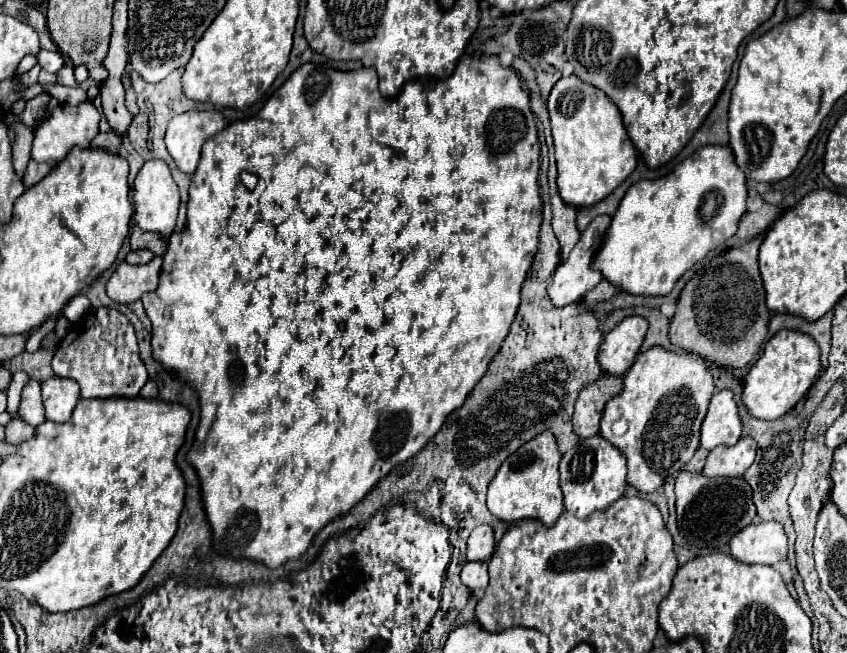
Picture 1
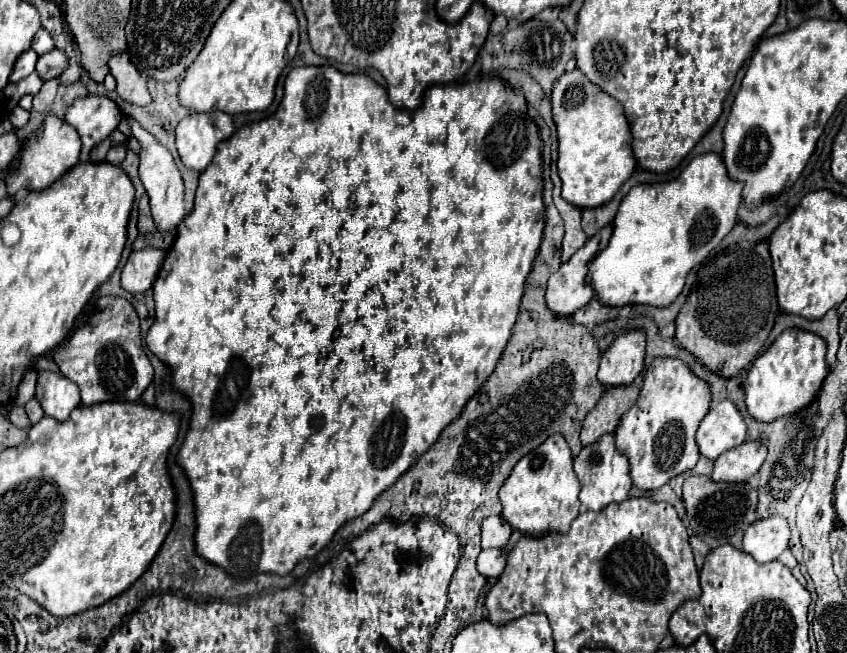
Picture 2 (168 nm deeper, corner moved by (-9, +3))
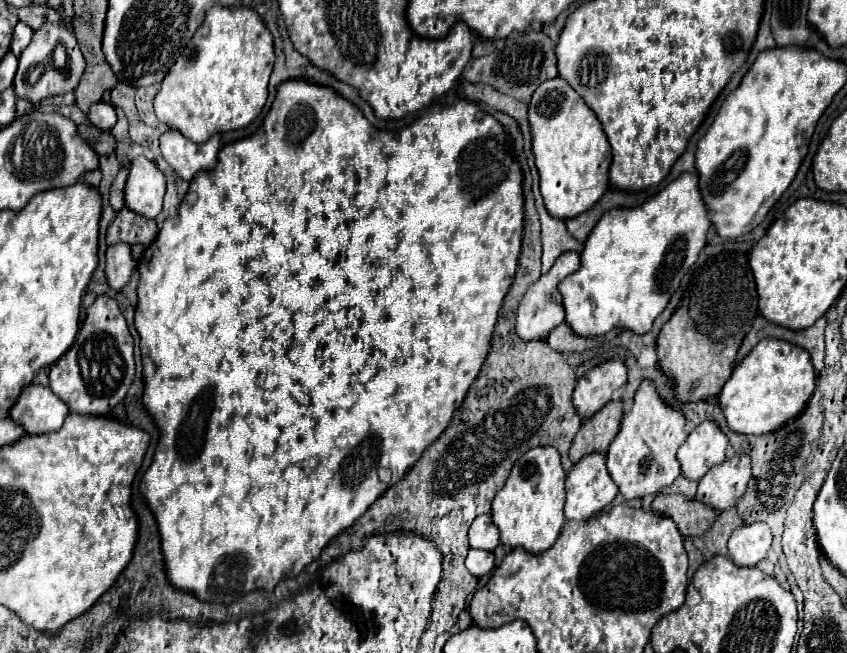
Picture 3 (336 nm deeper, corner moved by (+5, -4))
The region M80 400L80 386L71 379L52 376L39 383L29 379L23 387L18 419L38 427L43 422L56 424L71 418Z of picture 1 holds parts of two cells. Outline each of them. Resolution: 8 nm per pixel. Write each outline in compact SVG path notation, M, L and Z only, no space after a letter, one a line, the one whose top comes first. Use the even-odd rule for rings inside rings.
M52 376L40 383L46 421L61 424L71 418L80 400L80 386L71 379Z
M29 379L23 387L18 419L26 424L38 427L46 422L39 381Z

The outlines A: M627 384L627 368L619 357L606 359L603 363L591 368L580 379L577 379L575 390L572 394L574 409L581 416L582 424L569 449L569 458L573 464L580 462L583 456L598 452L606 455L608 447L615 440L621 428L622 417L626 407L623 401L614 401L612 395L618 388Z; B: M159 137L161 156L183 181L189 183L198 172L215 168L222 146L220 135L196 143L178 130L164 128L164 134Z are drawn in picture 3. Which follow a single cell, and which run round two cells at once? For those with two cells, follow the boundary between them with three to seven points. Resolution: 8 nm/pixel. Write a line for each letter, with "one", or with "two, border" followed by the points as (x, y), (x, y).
A: two, border (612, 400), (591, 416), (582, 419)
B: one

